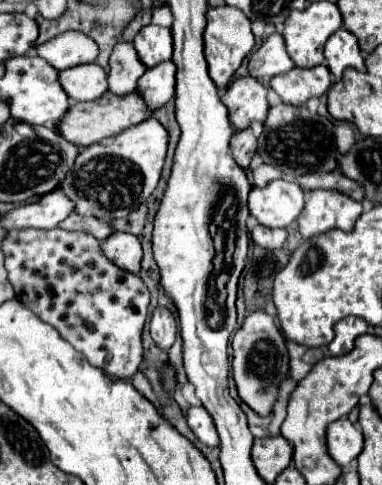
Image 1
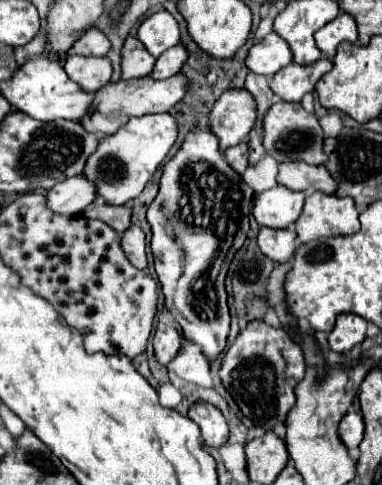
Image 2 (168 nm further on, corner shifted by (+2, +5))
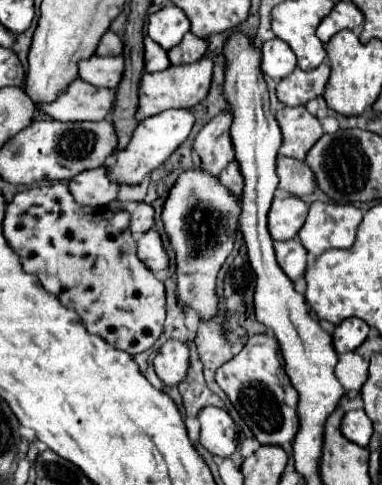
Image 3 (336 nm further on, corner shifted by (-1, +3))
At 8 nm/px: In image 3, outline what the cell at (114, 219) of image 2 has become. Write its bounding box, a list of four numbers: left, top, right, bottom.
[121,202,153,236]

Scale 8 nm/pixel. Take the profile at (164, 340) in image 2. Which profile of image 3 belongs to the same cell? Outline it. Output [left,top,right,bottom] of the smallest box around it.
[153,340,189,386]

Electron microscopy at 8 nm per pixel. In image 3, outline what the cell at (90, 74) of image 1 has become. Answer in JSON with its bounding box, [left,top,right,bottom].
[79,56,123,88]

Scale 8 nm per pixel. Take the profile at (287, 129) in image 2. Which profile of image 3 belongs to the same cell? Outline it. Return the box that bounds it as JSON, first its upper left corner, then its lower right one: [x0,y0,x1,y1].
[277,106,323,160]

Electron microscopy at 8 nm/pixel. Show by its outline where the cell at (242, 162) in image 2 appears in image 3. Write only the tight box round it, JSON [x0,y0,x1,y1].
[219,160,243,196]

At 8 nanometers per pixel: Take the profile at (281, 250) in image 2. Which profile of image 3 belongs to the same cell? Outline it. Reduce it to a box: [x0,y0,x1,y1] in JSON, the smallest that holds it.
[275,240,307,280]

